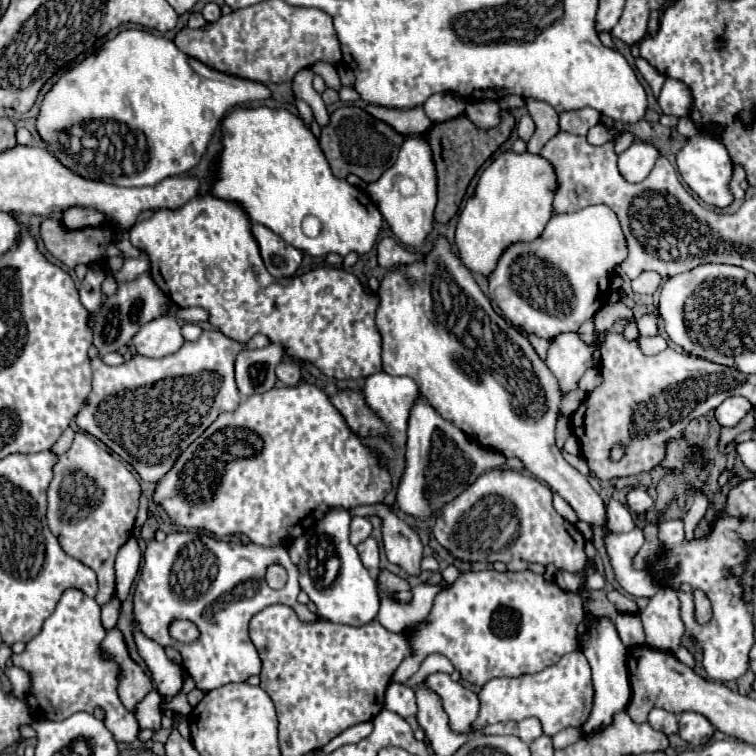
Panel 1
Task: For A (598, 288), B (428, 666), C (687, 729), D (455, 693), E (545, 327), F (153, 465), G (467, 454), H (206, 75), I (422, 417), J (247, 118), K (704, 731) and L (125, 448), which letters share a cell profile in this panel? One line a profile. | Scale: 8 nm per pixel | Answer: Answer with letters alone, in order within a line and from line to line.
A E
B
C K
D
F L
G I
H
J

